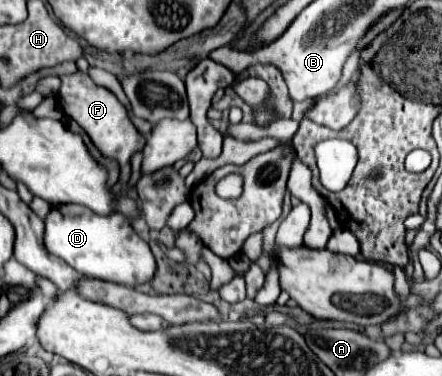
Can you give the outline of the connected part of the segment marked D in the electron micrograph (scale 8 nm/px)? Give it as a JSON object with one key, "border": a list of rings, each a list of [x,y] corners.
{"border":[[[53,205],[53,211],[45,219],[45,247],[53,255],[65,259],[75,271],[81,271],[81,275],[89,275],[93,279],[111,281],[111,283],[119,283],[119,285],[129,285],[129,287],[145,285],[153,279],[153,275],[157,271],[155,257],[151,253],[149,243],[145,243],[133,231],[129,219],[121,213],[111,213],[111,215],[101,217],[81,205]]]}

